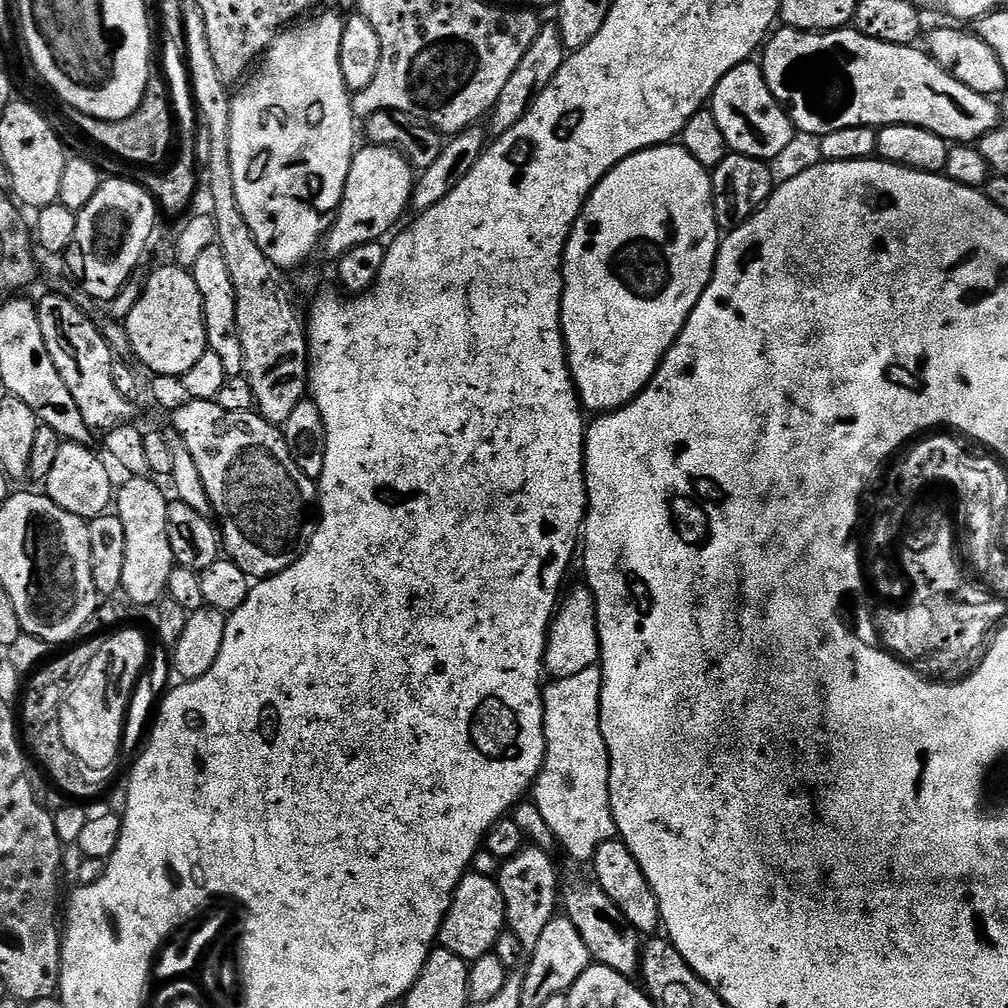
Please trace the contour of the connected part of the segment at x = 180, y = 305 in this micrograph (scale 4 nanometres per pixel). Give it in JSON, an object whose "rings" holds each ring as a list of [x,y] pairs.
{"rings":[[[169,262],[165,268],[150,273],[148,281],[146,279],[143,281],[138,306],[130,310],[126,321],[126,331],[131,355],[136,355],[149,368],[149,373],[182,378],[186,370],[190,370],[190,366],[194,366],[194,362],[198,362],[198,358],[202,358],[202,354],[208,351],[202,294],[198,294],[198,286],[194,282],[191,271]]]}

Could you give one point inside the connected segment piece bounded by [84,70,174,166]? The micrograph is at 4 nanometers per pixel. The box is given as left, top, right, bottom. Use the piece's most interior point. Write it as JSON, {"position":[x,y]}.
{"position":[155,117]}

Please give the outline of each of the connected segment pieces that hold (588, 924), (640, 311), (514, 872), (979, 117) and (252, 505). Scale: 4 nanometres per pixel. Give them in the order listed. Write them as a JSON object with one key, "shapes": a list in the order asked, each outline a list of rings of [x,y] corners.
{"shapes":[[[[572,880],[562,888],[562,912],[570,922],[574,922],[574,930],[582,934],[582,942],[586,942],[586,950],[590,950],[593,961],[602,966],[610,966],[618,974],[629,978],[637,975],[642,955],[642,940],[636,929],[624,923],[618,906],[606,898],[604,891],[595,882],[588,884],[584,880]]],[[[679,143],[660,144],[657,148],[647,148],[626,157],[618,166],[608,171],[597,182],[595,190],[588,196],[588,201],[582,206],[578,218],[568,235],[568,244],[564,248],[564,297],[562,297],[562,314],[560,329],[564,332],[564,345],[568,351],[568,368],[572,371],[572,380],[576,383],[576,395],[581,405],[589,413],[607,414],[623,408],[648,383],[664,361],[664,355],[684,329],[684,323],[690,318],[698,298],[706,290],[716,265],[716,253],[720,251],[722,230],[716,225],[714,202],[712,201],[712,178],[709,169],[703,168]]],[[[525,846],[508,860],[499,865],[495,877],[500,897],[504,903],[504,919],[507,931],[520,940],[525,953],[532,953],[538,946],[538,937],[542,930],[557,915],[558,893],[562,888],[562,880],[556,877],[556,868],[548,858],[547,852],[540,846]]],[[[787,26],[779,28],[765,41],[760,56],[760,65],[771,93],[781,105],[787,108],[793,127],[801,135],[806,134],[813,136],[813,138],[819,138],[833,133],[835,130],[846,130],[846,126],[862,126],[864,124],[868,128],[879,130],[891,124],[905,124],[906,126],[918,126],[922,130],[930,130],[949,142],[978,142],[990,130],[1001,127],[1000,108],[996,105],[999,103],[993,97],[974,94],[974,90],[970,90],[970,86],[962,86],[962,82],[958,82],[958,78],[954,78],[949,72],[942,70],[942,66],[938,66],[938,62],[934,62],[927,51],[920,49],[919,52],[919,47],[878,42],[874,38],[866,38],[866,34],[862,34],[857,28],[851,26],[836,28],[830,32],[798,31],[797,28]]],[[[189,400],[187,406],[171,413],[170,420],[172,420],[171,427],[180,435],[182,442],[186,442],[186,450],[190,450],[190,458],[194,458],[194,466],[198,468],[198,474],[202,476],[202,486],[206,488],[206,494],[212,507],[212,516],[218,525],[222,548],[227,559],[234,561],[250,578],[273,576],[289,568],[300,557],[301,552],[307,549],[308,541],[312,539],[314,513],[318,508],[318,492],[313,481],[308,480],[306,474],[302,474],[302,470],[298,470],[298,466],[294,466],[294,458],[290,458],[290,450],[284,441],[283,431],[277,425],[264,419],[255,410],[251,412],[231,412],[230,410],[222,410],[222,406],[218,406],[210,400]]]]}

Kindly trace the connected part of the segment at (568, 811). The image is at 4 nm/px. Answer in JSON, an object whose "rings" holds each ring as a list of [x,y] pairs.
{"rings":[[[593,666],[582,670],[579,674],[574,674],[571,678],[562,678],[561,680],[552,680],[545,683],[542,688],[544,698],[544,764],[540,767],[540,772],[536,775],[534,787],[531,789],[531,799],[536,799],[534,811],[542,814],[542,822],[552,831],[552,839],[558,845],[564,847],[564,852],[568,856],[573,856],[576,860],[591,861],[593,854],[602,846],[602,842],[617,839],[616,823],[610,810],[608,801],[608,751],[600,737],[600,669]]]}

